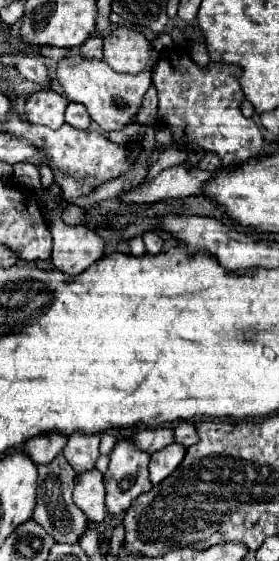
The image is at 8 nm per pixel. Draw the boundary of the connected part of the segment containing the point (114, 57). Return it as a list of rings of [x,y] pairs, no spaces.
[[[120,26],[104,36],[104,62],[114,72],[138,74],[150,62],[150,44],[144,34]]]

